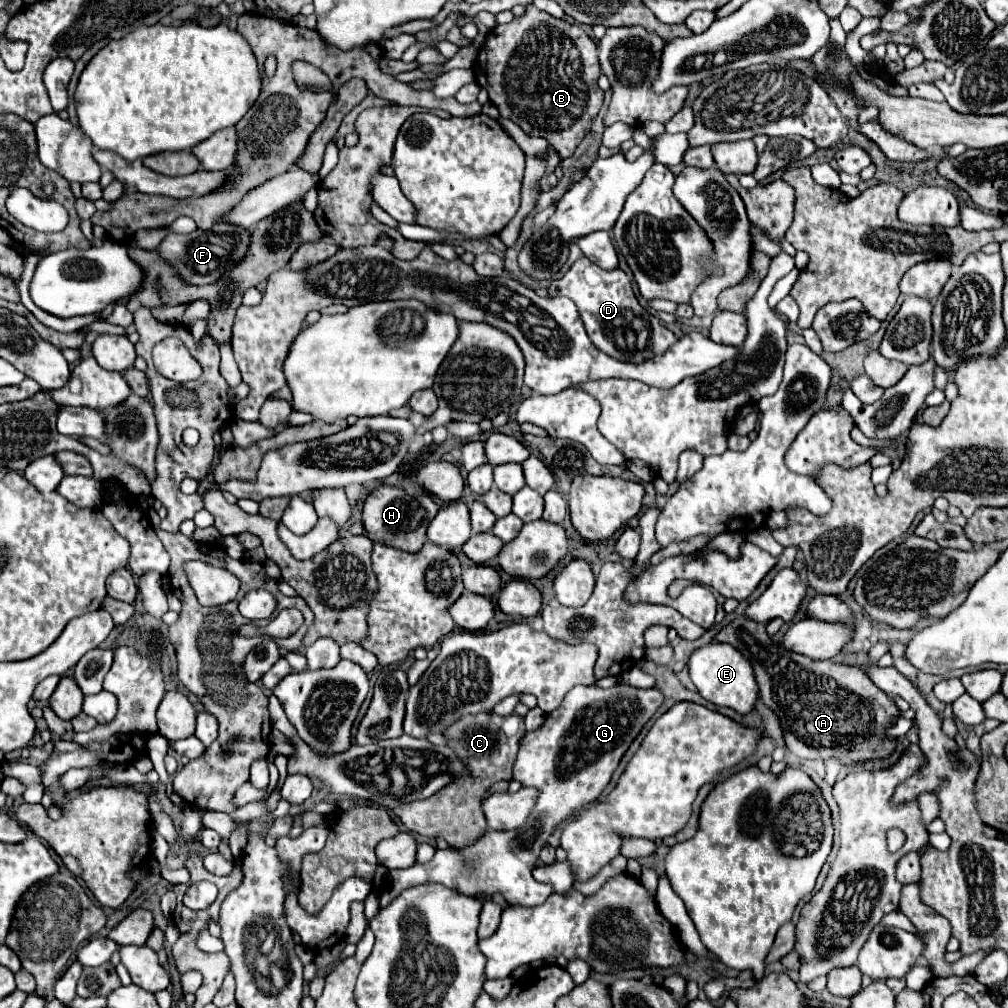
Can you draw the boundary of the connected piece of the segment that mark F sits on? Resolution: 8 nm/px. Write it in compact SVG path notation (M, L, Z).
M216 223L212 229L202 231L196 229L190 235L178 235L170 233L158 247L160 255L170 261L178 273L192 285L210 285L214 281L220 281L234 265L242 263L242 257L246 257L246 247L250 247L250 231L242 229L240 225L232 223Z

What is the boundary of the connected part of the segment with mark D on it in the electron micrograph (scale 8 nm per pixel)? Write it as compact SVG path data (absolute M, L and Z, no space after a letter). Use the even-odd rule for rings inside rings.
M582 257L564 273L562 279L550 283L548 295L550 297L564 295L572 299L578 307L580 319L586 327L590 341L616 361L626 361L626 363L650 361L650 357L664 353L666 349L670 349L670 345L674 345L674 341L678 341L678 337L670 329L658 323L656 315L648 313L638 303L630 279L622 269L606 271L594 265L588 257Z

